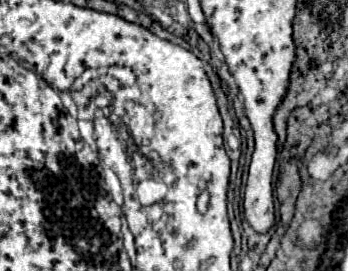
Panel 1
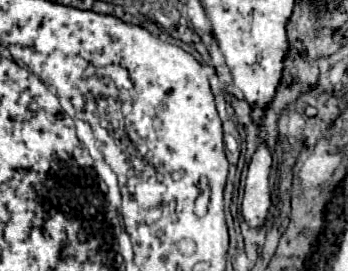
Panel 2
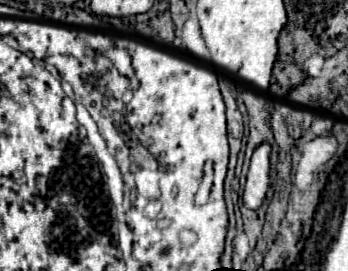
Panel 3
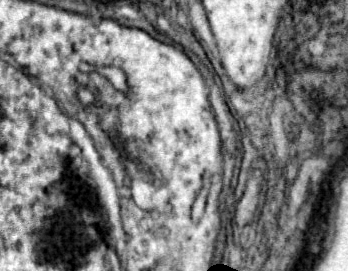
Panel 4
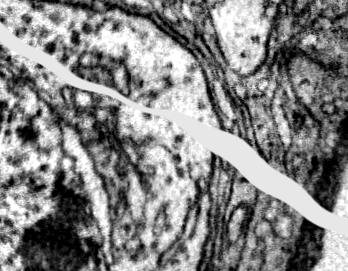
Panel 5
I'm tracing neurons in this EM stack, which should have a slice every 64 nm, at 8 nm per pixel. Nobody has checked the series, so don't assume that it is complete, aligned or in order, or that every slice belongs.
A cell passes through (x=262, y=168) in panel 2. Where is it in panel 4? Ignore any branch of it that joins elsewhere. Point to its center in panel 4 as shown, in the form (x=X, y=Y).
(x=249, y=204)

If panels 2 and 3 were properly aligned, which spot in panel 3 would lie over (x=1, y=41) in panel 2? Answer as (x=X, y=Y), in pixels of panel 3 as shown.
(x=4, y=28)

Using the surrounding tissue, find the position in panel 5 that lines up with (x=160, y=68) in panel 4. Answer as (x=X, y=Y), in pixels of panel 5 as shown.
(x=164, y=60)

